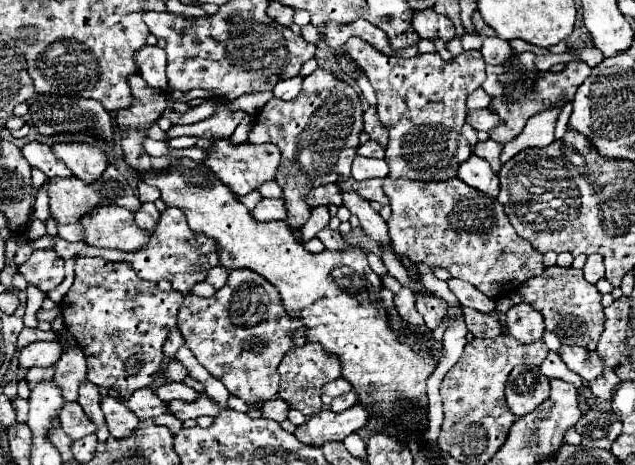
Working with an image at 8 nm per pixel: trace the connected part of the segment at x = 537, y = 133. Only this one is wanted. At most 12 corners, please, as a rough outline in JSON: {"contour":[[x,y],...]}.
{"contour":[[561,109],[531,117],[523,133],[503,147],[501,163],[531,147],[553,143]]}

